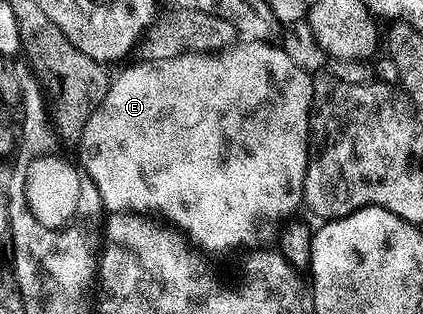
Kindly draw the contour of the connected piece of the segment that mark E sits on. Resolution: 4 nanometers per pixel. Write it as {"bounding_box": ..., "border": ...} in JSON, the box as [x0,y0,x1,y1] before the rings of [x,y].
{"bounding_box":[79,40,315,232],"border":[[[241,40],[216,52],[180,54],[154,62],[137,60],[134,66],[127,67],[118,78],[114,77],[110,81],[109,91],[91,112],[79,139],[80,169],[94,182],[104,209],[109,212],[152,212],[177,225],[182,231],[208,232],[213,226],[213,220],[219,220],[221,214],[231,214],[235,206],[243,206],[239,202],[261,202],[259,210],[263,216],[267,216],[267,208],[275,206],[275,202],[300,207],[303,202],[303,180],[309,163],[309,115],[315,90],[309,87],[308,76],[293,63],[292,56],[279,47],[280,45],[268,42]]]}

